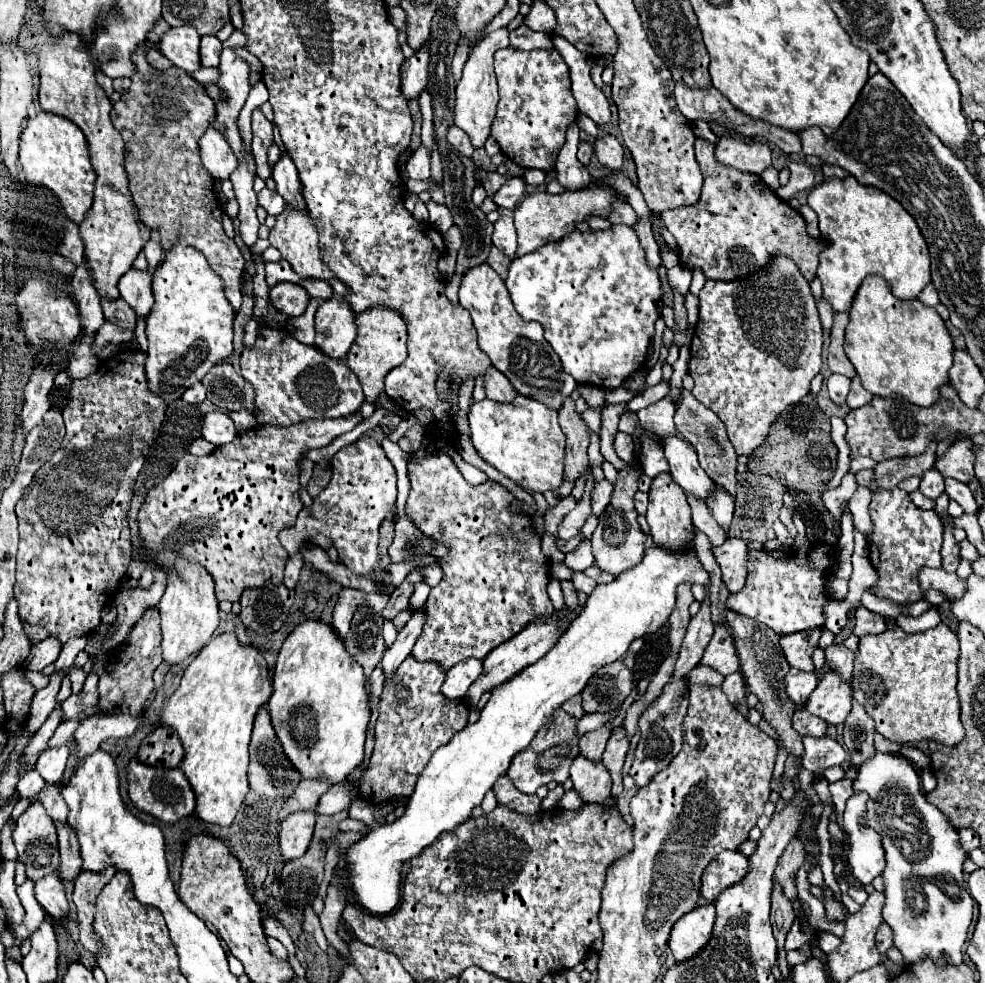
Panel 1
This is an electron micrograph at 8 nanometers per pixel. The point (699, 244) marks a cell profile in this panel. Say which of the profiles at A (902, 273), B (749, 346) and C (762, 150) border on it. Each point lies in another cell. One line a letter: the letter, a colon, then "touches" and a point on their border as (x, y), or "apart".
A: touches (820, 253)
B: touches (765, 270)
C: touches (730, 166)

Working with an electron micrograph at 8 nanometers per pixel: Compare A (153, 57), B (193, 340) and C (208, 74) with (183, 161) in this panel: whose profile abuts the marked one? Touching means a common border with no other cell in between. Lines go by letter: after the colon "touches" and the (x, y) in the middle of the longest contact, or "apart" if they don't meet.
A: touches (152, 66)
B: touches (210, 267)
C: touches (195, 80)

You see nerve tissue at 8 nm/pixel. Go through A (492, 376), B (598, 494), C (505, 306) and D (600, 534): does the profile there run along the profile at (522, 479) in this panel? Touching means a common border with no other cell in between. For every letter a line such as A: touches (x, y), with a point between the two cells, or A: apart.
A: touches (502, 401)
B: apart
C: touches (538, 399)
D: apart

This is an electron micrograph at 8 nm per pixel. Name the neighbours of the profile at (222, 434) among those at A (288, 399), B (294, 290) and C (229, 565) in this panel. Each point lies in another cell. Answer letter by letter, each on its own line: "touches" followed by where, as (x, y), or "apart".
A: apart
B: apart
C: touches (228, 442)

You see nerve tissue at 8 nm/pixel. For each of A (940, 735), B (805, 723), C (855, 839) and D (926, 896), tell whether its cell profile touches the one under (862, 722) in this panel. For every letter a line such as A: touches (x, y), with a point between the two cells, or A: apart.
A: touches (866, 712)
B: apart
C: apart
D: touches (867, 759)

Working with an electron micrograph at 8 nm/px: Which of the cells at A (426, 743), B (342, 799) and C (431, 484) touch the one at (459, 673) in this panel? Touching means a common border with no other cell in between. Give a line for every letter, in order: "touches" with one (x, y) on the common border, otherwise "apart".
A: touches (444, 692)
B: apart
C: touches (466, 659)

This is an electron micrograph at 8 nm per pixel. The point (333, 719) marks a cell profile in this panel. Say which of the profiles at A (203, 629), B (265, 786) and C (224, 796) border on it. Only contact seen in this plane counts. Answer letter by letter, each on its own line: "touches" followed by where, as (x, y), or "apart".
A: apart
B: touches (281, 745)
C: touches (271, 687)

